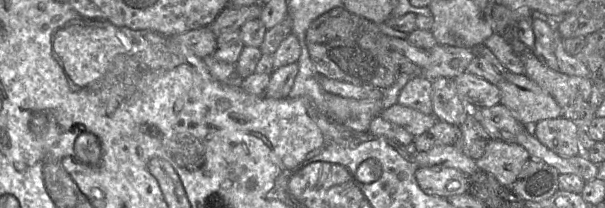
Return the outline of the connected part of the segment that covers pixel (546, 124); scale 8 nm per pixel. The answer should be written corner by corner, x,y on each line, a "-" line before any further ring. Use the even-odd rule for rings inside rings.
563,116
545,119
531,127
534,136
548,149
562,157
582,153
578,137
578,125

